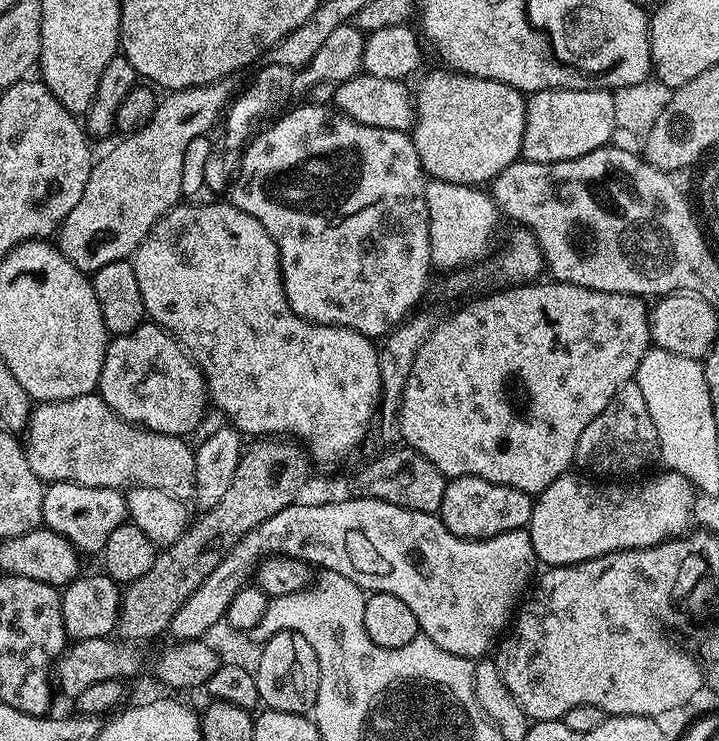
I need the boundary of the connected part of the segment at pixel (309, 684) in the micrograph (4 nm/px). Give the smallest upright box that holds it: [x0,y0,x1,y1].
[254,632,320,713]

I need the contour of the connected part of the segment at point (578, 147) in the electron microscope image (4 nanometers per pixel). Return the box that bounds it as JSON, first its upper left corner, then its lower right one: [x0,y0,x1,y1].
[522,88,616,162]

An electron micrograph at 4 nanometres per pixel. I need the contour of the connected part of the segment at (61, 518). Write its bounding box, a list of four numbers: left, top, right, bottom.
[42,481,128,553]

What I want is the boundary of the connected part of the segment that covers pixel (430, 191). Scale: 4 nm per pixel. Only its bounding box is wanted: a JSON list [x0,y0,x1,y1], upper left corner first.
[426,179,502,270]

